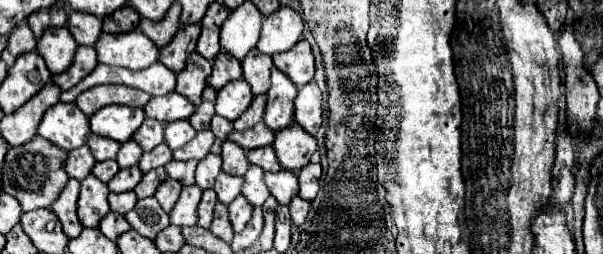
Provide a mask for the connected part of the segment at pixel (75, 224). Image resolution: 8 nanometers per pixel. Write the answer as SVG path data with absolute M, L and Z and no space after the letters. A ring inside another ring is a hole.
M69 179L69 183L65 185L65 189L61 191L61 195L57 197L57 201L53 203L53 213L59 217L63 231L67 237L77 237L83 229L79 217L77 217L77 197L79 197L79 181L77 179Z

